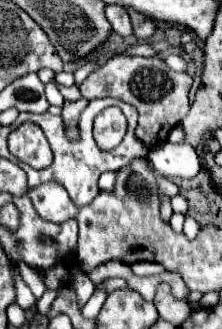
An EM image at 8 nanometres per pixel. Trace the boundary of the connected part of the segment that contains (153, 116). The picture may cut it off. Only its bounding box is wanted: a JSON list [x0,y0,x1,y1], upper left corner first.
[80,56,193,148]

